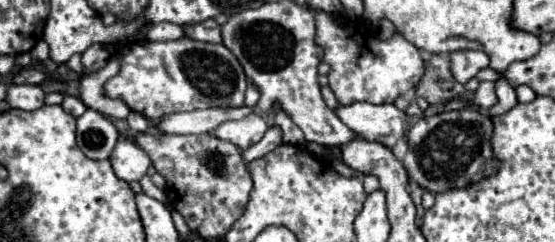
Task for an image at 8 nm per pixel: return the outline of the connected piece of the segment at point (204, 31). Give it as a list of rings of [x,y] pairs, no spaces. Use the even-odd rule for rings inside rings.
[[[208,19],[208,21],[198,23],[198,25],[186,25],[184,31],[190,39],[202,41],[202,43],[222,43],[220,25],[214,19]]]

